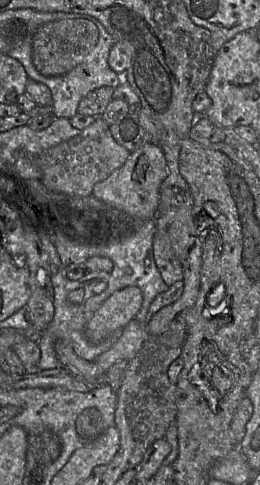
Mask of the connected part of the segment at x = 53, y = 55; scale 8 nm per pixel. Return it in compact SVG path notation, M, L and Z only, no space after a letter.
M63 19L45 23L36 30L32 37L33 65L43 76L64 75L86 58L96 45L98 36L97 26L86 19Z

